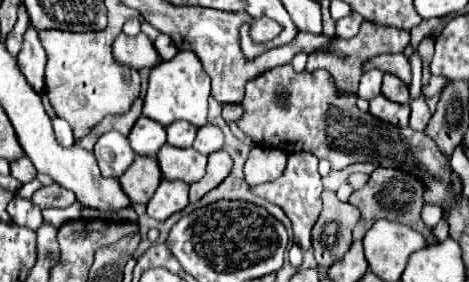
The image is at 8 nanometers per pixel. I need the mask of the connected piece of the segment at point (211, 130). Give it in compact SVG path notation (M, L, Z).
M213 124L201 126L199 132L197 132L193 148L199 150L201 154L205 154L205 156L221 150L223 148L223 132L217 126L213 126Z

